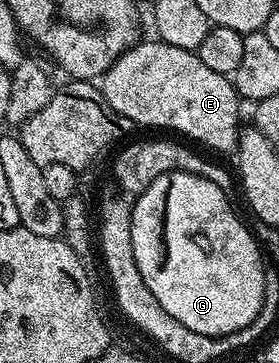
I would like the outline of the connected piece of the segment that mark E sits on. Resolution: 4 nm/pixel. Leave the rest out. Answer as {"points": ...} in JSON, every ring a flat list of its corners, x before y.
{"points":[[139,41,106,69,100,79,104,100,135,127,159,126,162,132,175,130,183,134,178,135,183,139,191,138,186,140,199,142,194,144,207,146,218,154,237,151,240,99,233,81,225,74,212,72,195,51,153,41]]}

